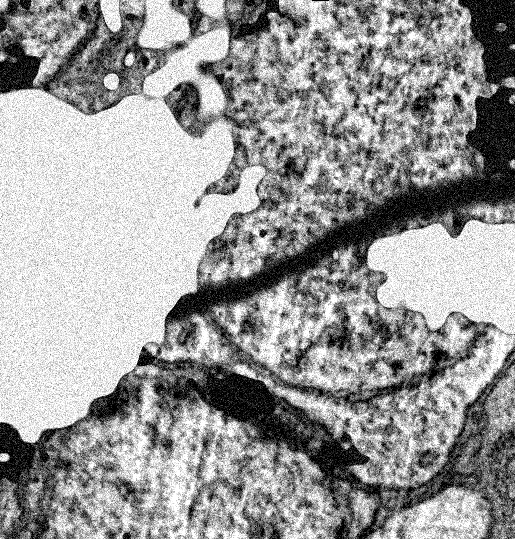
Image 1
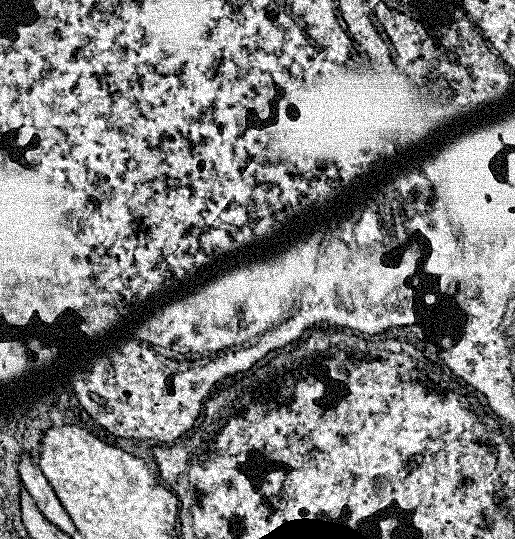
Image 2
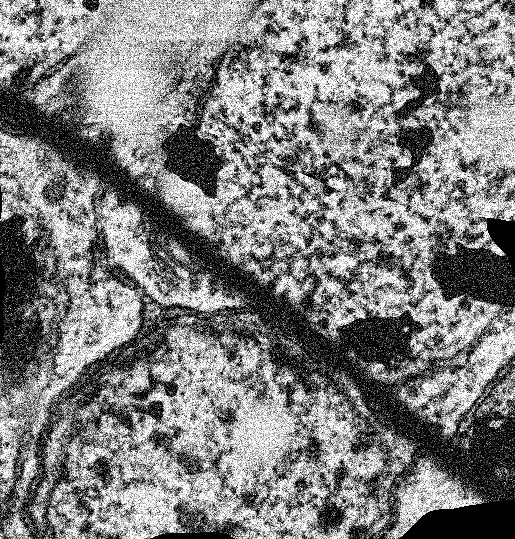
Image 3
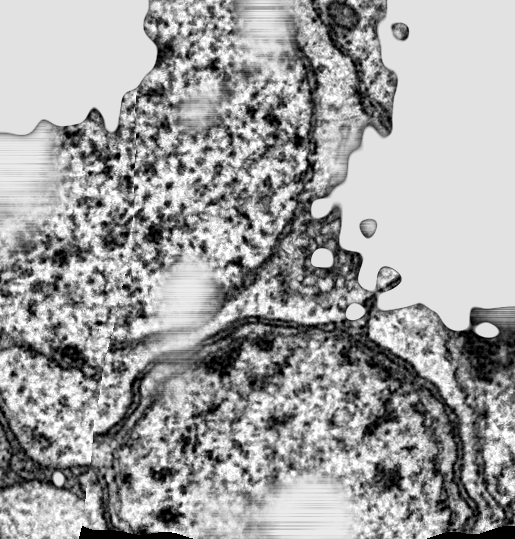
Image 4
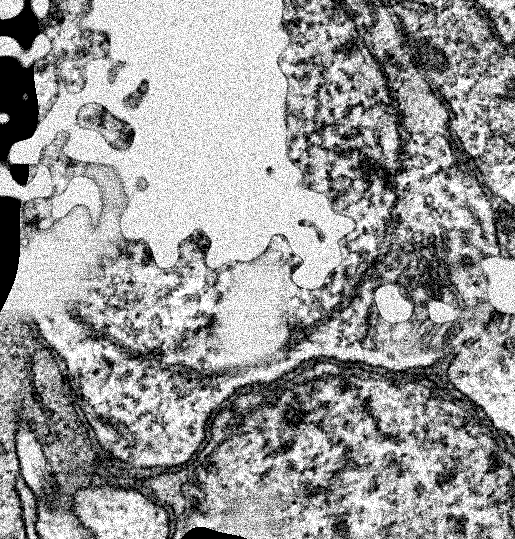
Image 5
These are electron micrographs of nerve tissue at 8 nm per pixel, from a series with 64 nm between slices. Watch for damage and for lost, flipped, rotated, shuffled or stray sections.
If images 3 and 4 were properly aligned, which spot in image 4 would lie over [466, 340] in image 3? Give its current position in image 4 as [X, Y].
[0, 326]

